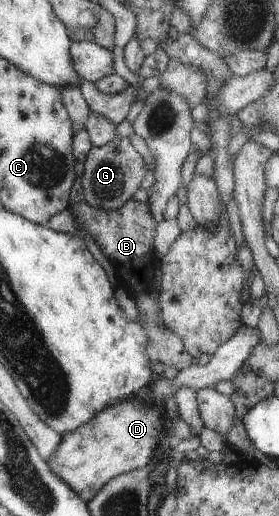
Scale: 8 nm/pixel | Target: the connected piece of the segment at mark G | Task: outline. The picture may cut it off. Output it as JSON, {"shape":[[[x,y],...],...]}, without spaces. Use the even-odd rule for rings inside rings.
{"shape":[[[114,137],[100,147],[92,146],[87,153],[83,161],[81,191],[90,207],[113,210],[132,198],[145,175],[144,161],[132,147],[130,140],[126,137]]]}

